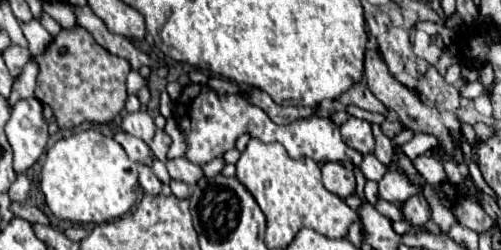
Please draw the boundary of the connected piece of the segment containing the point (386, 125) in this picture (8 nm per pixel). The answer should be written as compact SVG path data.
M385 119L385 121L381 123L381 131L383 131L383 135L387 135L389 139L393 139L397 133L401 133L401 129L403 129L401 121L391 121L391 119Z

